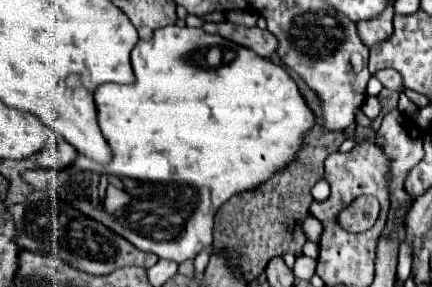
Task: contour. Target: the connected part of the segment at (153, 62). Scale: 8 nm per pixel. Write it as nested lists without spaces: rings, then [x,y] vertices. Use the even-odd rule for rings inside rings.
[[[177,25],[157,29],[151,41],[139,41],[135,45],[131,51],[131,65],[135,73],[135,81],[131,85],[103,83],[97,87],[95,95],[97,121],[111,147],[111,161],[99,165],[79,153],[67,169],[27,169],[21,173],[21,179],[41,195],[55,193],[61,199],[69,199],[69,203],[77,203],[83,215],[113,229],[113,233],[125,237],[137,249],[183,263],[185,259],[193,259],[201,249],[211,247],[211,229],[219,205],[235,193],[255,189],[297,157],[303,133],[313,127],[315,117],[305,105],[295,81],[281,65],[275,65],[255,55],[251,49],[235,45],[219,35],[205,33],[203,29]],[[211,47],[221,47],[223,55],[219,63],[207,61],[205,53]],[[79,171],[131,177],[143,187],[139,187],[139,197],[127,205],[121,217],[119,213],[109,215],[105,209],[79,199]]]

